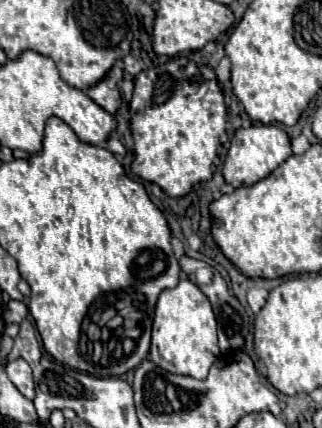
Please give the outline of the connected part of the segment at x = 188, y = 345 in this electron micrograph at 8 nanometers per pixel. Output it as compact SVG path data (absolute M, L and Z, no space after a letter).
M180 280L172 290L164 290L155 306L150 360L166 372L192 378L206 378L210 366L220 356L216 340L216 318L208 298L190 280Z

